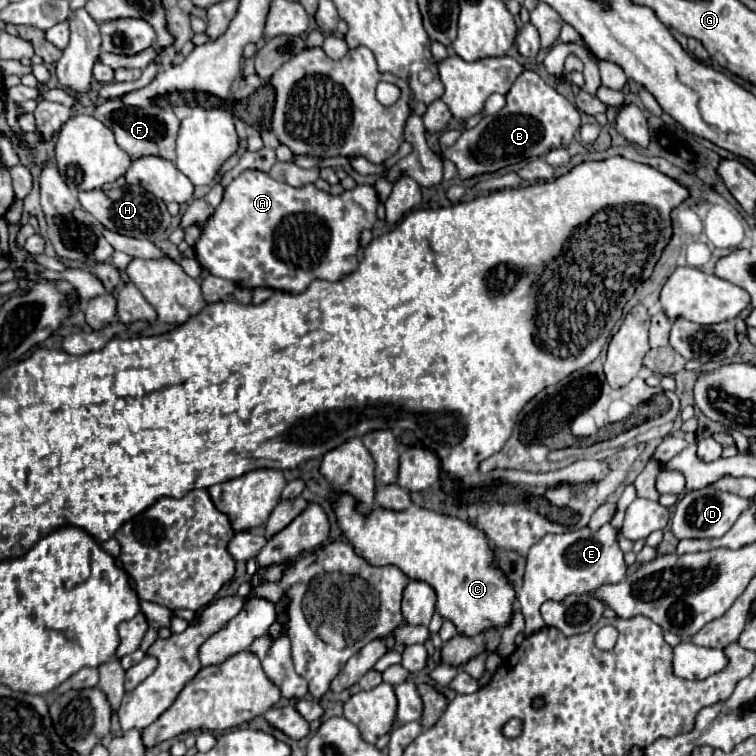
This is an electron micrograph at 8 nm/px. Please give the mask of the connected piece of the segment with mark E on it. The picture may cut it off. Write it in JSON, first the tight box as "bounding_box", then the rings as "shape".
{"bounding_box":[517,524,627,636],"shape":[[[611,524],[601,526],[597,532],[581,528],[569,534],[547,534],[527,554],[523,586],[517,594],[521,614],[525,616],[525,636],[545,628],[541,620],[541,604],[547,600],[561,602],[569,594],[589,594],[605,584],[617,584],[625,578],[627,566],[623,552],[617,544],[617,532]]]}

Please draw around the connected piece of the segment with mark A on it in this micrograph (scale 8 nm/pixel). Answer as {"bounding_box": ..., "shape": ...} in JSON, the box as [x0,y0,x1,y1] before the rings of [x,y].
{"bounding_box":[195,170,379,292],"shape":[[[245,170],[241,176],[237,176],[227,188],[225,188],[225,196],[221,200],[221,204],[215,208],[215,214],[207,220],[205,228],[203,228],[203,234],[201,234],[201,240],[199,244],[195,246],[195,254],[197,254],[197,260],[203,268],[207,268],[211,274],[215,276],[221,276],[221,278],[229,278],[233,280],[235,284],[239,286],[245,286],[245,288],[259,288],[259,286],[265,286],[265,288],[275,288],[275,290],[289,290],[289,292],[301,292],[305,290],[313,280],[341,280],[345,274],[353,272],[355,266],[357,266],[357,248],[359,248],[359,236],[365,228],[373,228],[375,220],[377,220],[377,204],[379,204],[379,198],[377,198],[377,192],[373,186],[355,186],[353,190],[345,190],[343,194],[339,196],[333,196],[329,192],[323,192],[323,190],[317,190],[313,184],[309,186],[303,186],[301,190],[293,188],[293,186],[285,186],[283,182],[277,182],[273,178],[269,178],[269,174],[265,172],[259,172],[259,170]]]}

